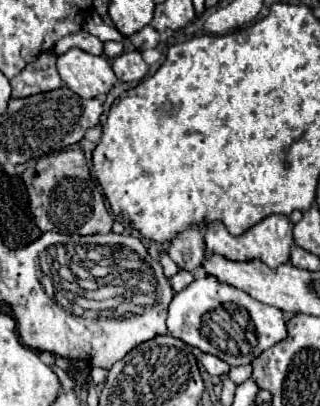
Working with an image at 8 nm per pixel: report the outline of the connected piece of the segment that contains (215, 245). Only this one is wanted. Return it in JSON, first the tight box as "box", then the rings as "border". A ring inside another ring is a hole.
{"box":[205,214,293,268],"border":[[[273,214],[273,216],[267,216],[265,220],[261,220],[259,224],[255,224],[253,228],[249,228],[241,236],[231,236],[221,222],[211,222],[211,224],[207,224],[207,230],[205,230],[205,244],[207,244],[207,252],[219,254],[227,260],[247,262],[247,260],[257,258],[257,260],[265,262],[269,268],[277,268],[277,266],[289,262],[289,252],[293,246],[293,222],[289,220],[289,216]]]}

